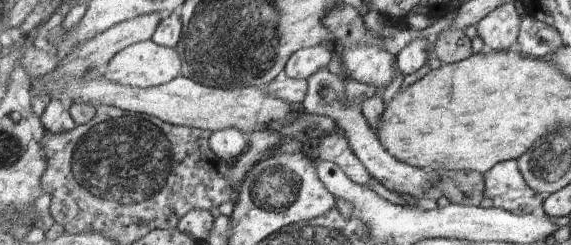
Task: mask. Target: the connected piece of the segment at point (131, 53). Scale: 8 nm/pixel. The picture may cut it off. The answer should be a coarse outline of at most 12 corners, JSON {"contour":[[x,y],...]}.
{"contour":[[152,39],[120,51],[105,76],[126,87],[166,85],[182,75],[178,50]]}

